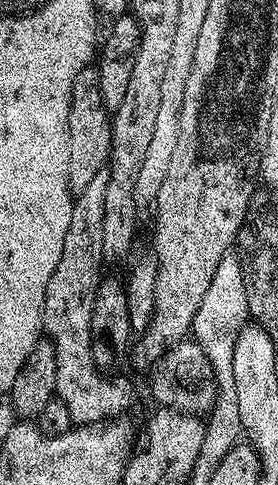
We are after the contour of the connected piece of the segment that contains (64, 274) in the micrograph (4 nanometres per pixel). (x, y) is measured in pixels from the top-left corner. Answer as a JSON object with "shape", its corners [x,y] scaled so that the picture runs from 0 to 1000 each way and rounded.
{"shape":[[[385,355],[338,361],[338,369],[324,369],[324,377],[309,377],[309,386],[295,386],[295,394],[270,400],[259,416],[259,433],[252,435],[252,470],[237,476],[237,493],[223,501],[223,534],[209,534],[209,551],[194,551],[194,567],[180,567],[180,584],[165,592],[165,616],[158,619],[158,666],[155,685],[165,689],[169,701],[183,703],[194,724],[201,726],[201,806],[198,816],[223,829],[237,831],[237,839],[252,847],[263,870],[273,876],[338,876],[353,868],[385,868],[392,864],[428,862],[475,835],[475,819],[428,794],[417,786],[399,786],[388,773],[349,761],[338,740],[327,736],[327,637],[338,625],[345,594],[367,577],[360,563],[360,546],[378,544],[374,520],[367,518],[367,427],[381,427],[381,377],[388,375]]]}

